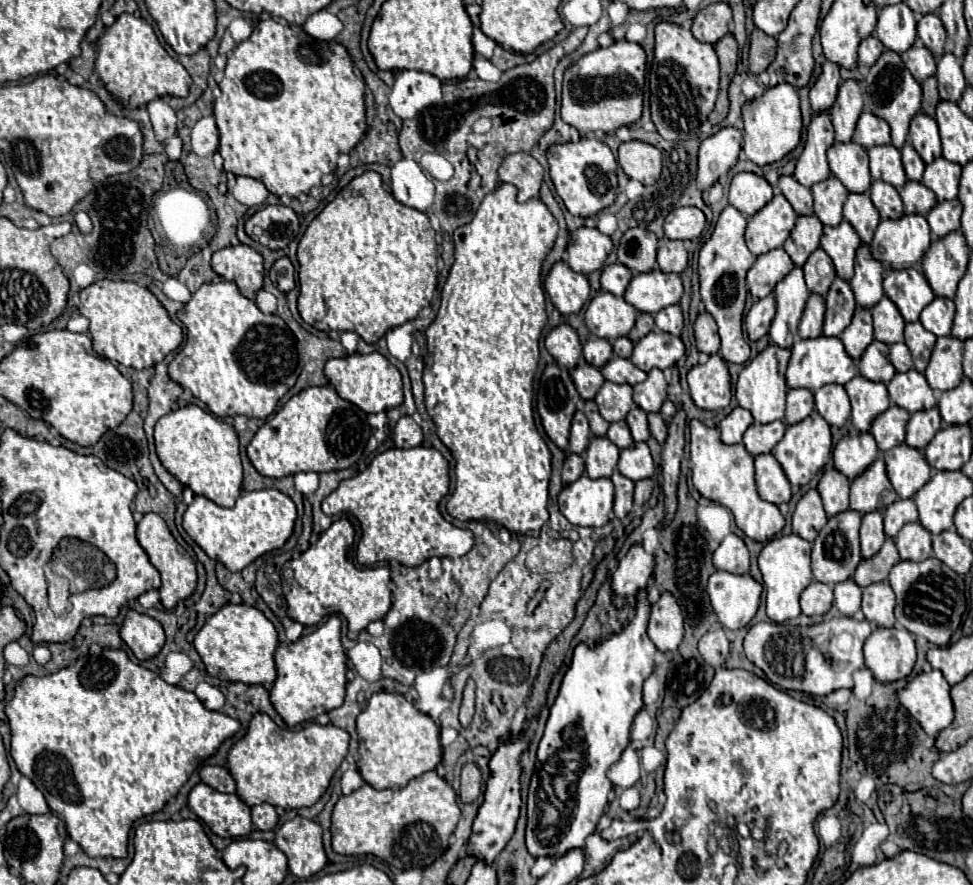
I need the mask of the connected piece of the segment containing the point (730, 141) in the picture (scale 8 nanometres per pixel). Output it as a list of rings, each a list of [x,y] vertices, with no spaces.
[[[724,127],[716,135],[708,137],[700,145],[696,185],[700,191],[710,189],[722,175],[726,175],[738,161],[742,149],[742,131],[736,127]]]

